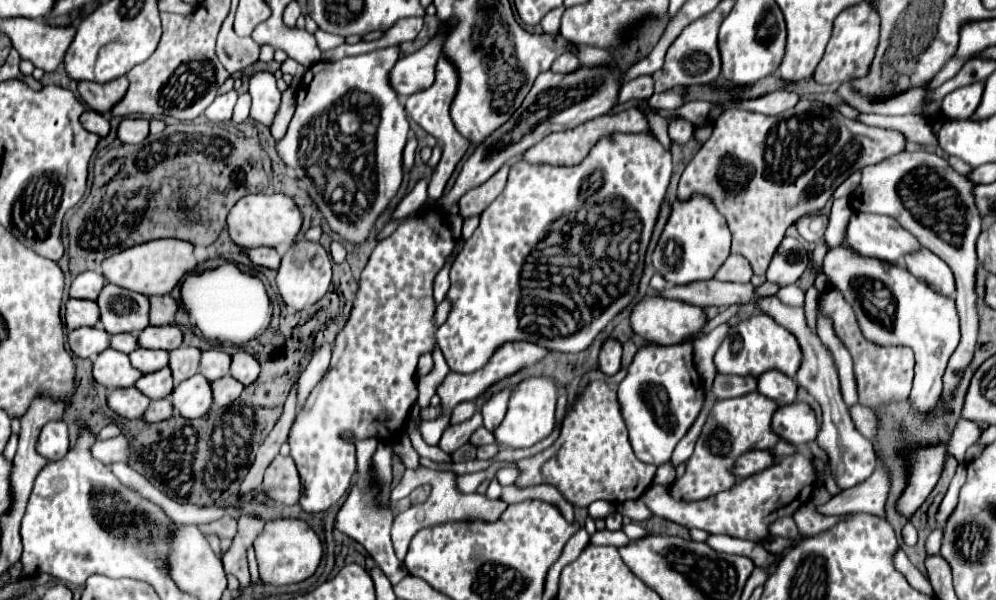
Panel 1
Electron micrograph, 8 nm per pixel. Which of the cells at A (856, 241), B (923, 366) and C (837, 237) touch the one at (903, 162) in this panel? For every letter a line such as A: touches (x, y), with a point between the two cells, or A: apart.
A: touches (896, 220)
B: touches (955, 348)
C: touches (850, 204)

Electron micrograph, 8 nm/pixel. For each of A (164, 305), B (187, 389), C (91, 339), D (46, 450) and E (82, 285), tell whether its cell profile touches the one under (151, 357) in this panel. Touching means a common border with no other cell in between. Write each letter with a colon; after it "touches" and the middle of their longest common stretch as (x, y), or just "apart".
A: apart
B: apart
C: apart
D: apart
E: apart

